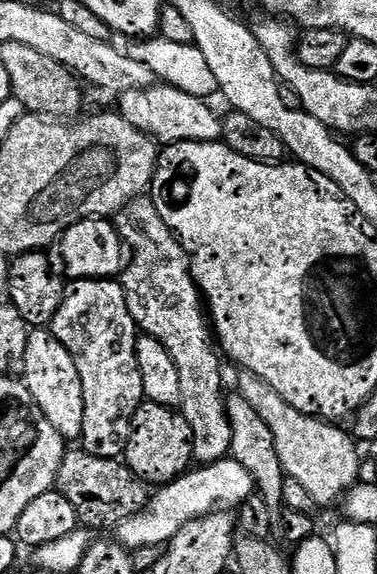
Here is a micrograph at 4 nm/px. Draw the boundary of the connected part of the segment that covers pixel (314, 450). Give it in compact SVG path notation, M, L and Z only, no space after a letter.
M240 370L237 394L245 397L253 409L261 416L261 421L269 425L273 433L273 441L277 449L277 457L281 457L284 476L293 481L301 481L306 491L313 493L313 501L320 505L331 503L346 487L355 483L359 475L359 455L355 452L356 440L350 434L342 431L342 426L325 419L316 419L313 415L306 415L293 409L273 389L273 385L265 385L261 377L252 371Z

